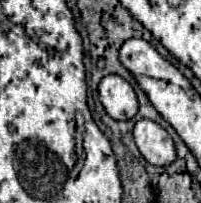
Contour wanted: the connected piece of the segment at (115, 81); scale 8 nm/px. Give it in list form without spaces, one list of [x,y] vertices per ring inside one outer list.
[[[117,74],[105,76],[99,82],[99,100],[105,112],[115,120],[129,120],[139,110],[135,90],[127,80],[123,80]]]

